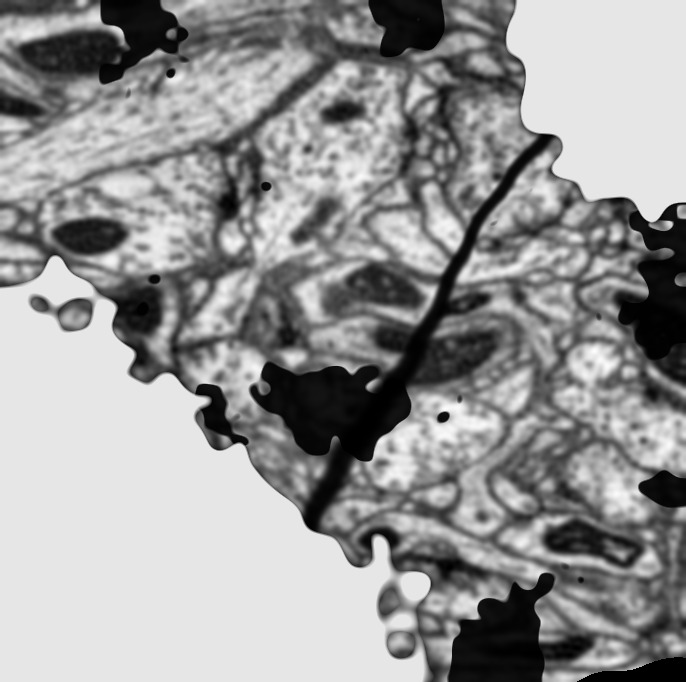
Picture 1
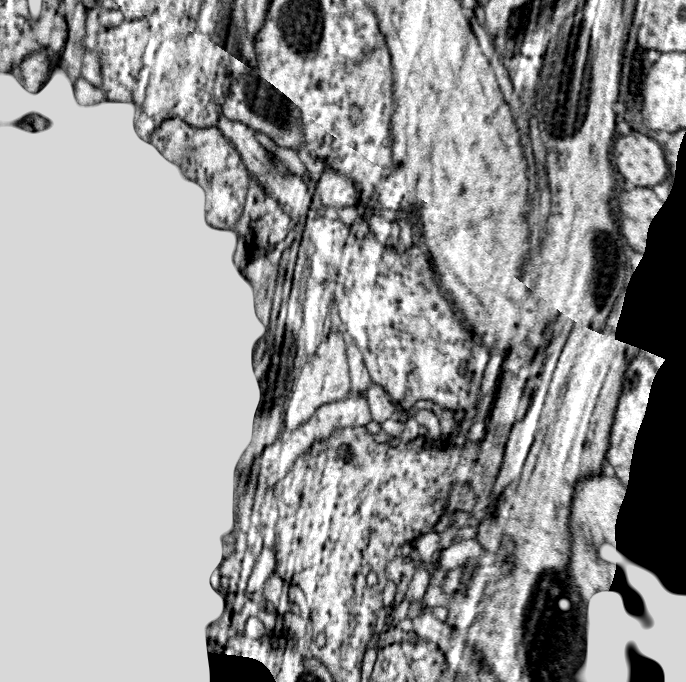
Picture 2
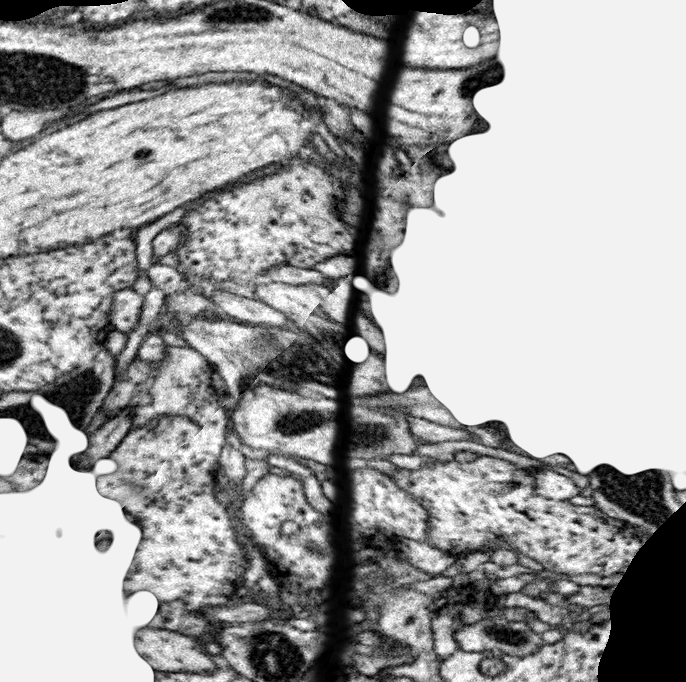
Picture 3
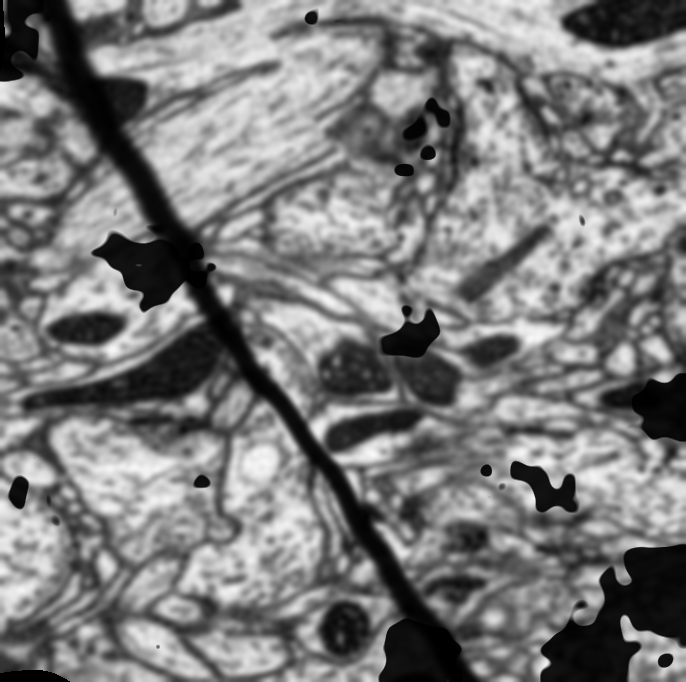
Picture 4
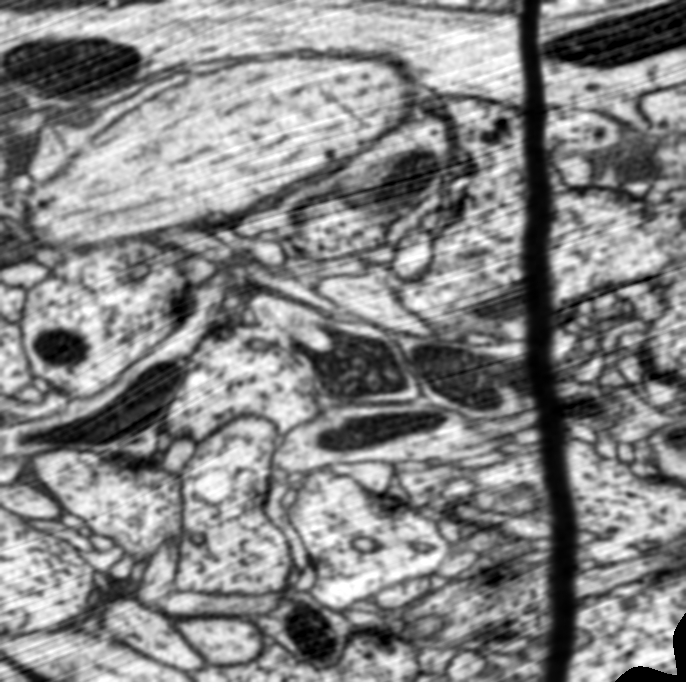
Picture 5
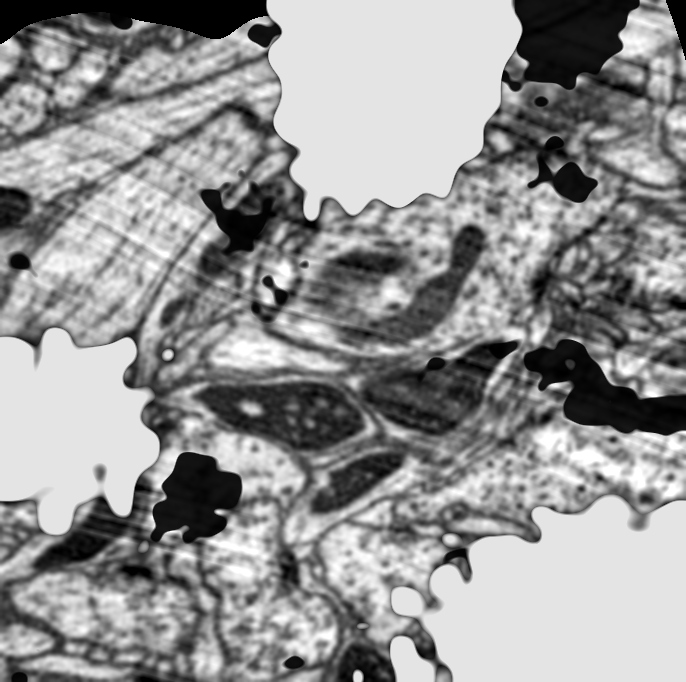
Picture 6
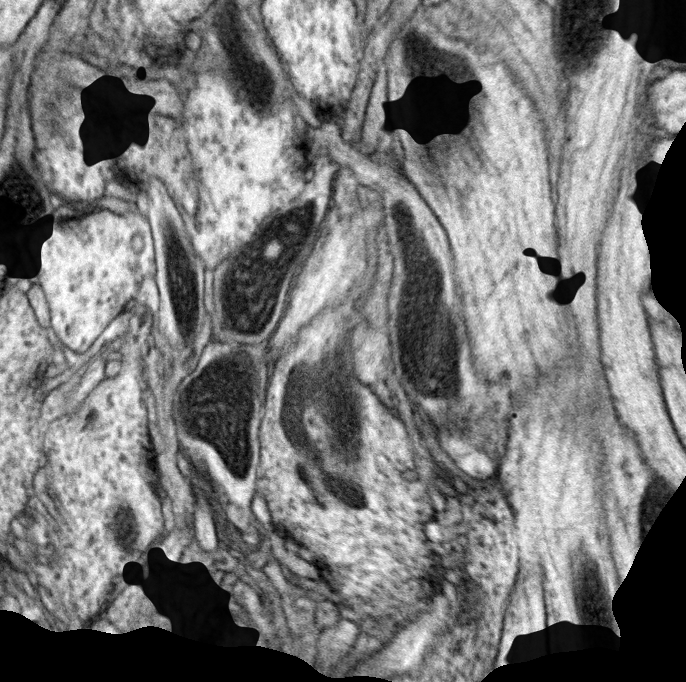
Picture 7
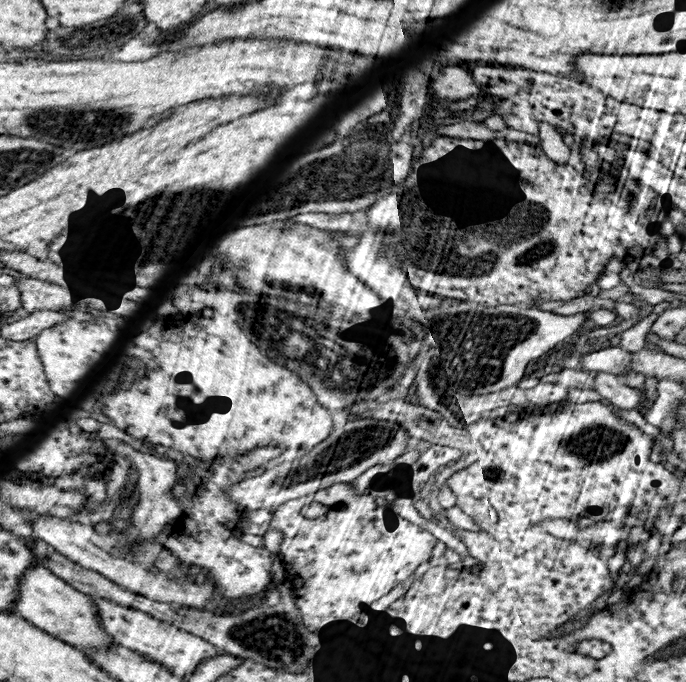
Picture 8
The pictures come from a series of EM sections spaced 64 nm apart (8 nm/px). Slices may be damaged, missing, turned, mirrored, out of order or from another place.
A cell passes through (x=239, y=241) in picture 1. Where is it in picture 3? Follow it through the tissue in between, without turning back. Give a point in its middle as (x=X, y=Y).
(x=125, y=314)

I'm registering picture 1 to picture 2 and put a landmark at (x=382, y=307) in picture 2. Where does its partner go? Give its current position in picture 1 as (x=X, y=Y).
(x=319, y=169)

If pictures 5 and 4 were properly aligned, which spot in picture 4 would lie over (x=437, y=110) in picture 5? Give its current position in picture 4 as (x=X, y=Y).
(x=437, y=53)

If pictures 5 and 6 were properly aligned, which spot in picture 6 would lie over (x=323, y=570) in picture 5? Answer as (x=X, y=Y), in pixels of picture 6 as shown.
(x=369, y=613)

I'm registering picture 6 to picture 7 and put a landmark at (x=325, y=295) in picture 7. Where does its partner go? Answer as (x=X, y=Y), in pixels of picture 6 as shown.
(x=252, y=341)

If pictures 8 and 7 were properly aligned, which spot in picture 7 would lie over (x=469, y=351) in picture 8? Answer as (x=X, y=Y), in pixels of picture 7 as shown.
(x=215, y=407)

